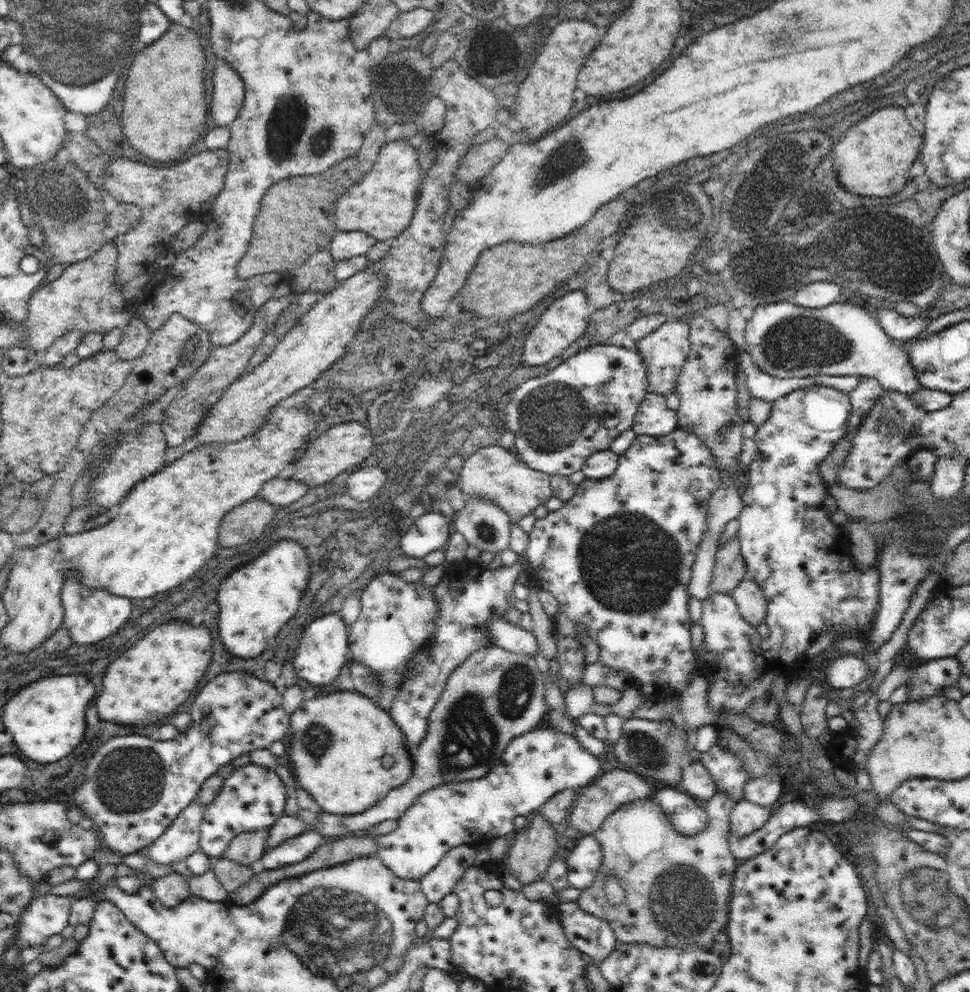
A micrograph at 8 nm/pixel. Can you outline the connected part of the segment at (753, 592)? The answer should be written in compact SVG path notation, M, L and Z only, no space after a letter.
M748 574L736 585L731 592L738 610L744 620L757 627L767 615L767 600L758 583Z

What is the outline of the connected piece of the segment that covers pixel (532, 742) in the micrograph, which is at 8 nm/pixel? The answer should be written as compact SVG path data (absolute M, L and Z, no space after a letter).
M540 725L531 732L516 736L504 750L500 762L493 769L476 780L463 782L445 782L440 786L423 792L415 803L400 816L398 827L387 835L378 835L376 854L396 876L403 879L419 880L432 870L440 859L455 846L467 844L477 849L489 846L496 837L505 837L515 831L514 819L540 810L552 796L564 789L581 790L592 783L600 774L601 762L588 753L578 743L574 735L562 733L550 727Z

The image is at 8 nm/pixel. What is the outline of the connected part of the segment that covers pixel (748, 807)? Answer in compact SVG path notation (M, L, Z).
M742 799L730 813L730 831L742 838L758 831L770 819L770 809Z

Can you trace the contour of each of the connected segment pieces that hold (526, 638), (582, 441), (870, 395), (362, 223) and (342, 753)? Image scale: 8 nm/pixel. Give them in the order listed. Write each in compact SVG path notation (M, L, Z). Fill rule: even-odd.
M493 616L489 626L489 637L494 645L501 646L510 652L529 654L534 657L539 646L536 637L530 630L522 628L519 623L506 621L503 616Z
M600 344L596 346L584 347L578 354L570 356L566 362L562 362L558 368L550 370L546 376L538 376L538 378L530 378L522 384L522 388L517 388L510 404L506 407L506 422L509 430L515 434L515 446L513 451L522 459L530 468L545 472L550 477L552 475L570 476L573 472L578 472L584 466L586 459L595 452L605 451L610 448L613 440L620 436L625 430L631 428L636 412L638 412L639 404L648 393L647 389L647 370L645 362L638 352L627 350L622 345L613 346L612 344Z
M862 376L858 386L848 393L850 397L850 416L846 424L846 432L850 433L859 426L879 398L883 388L876 378Z
M402 137L385 143L379 150L378 158L370 172L367 172L359 183L352 185L348 192L345 192L337 201L335 224L338 230L345 232L362 231L376 241L394 240L411 224L421 187L420 171L417 148L408 139Z
M338 690L330 696L306 698L290 716L292 740L290 740L289 767L297 786L312 794L315 806L321 812L332 814L360 814L378 801L386 798L393 789L402 786L414 770L413 760L405 745L405 736L389 712L380 708L372 697L355 691ZM382 756L391 756L394 764L390 770L382 766Z

